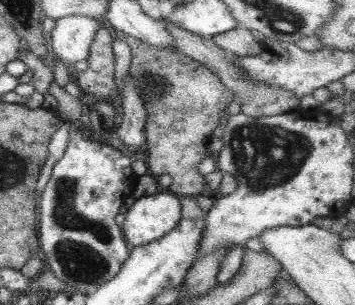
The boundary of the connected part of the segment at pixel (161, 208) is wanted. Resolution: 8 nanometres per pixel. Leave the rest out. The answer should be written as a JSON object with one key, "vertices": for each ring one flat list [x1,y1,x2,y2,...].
{"vertices":[[161,192,136,200,125,214,123,233,132,248,161,240,182,219,180,197]]}

